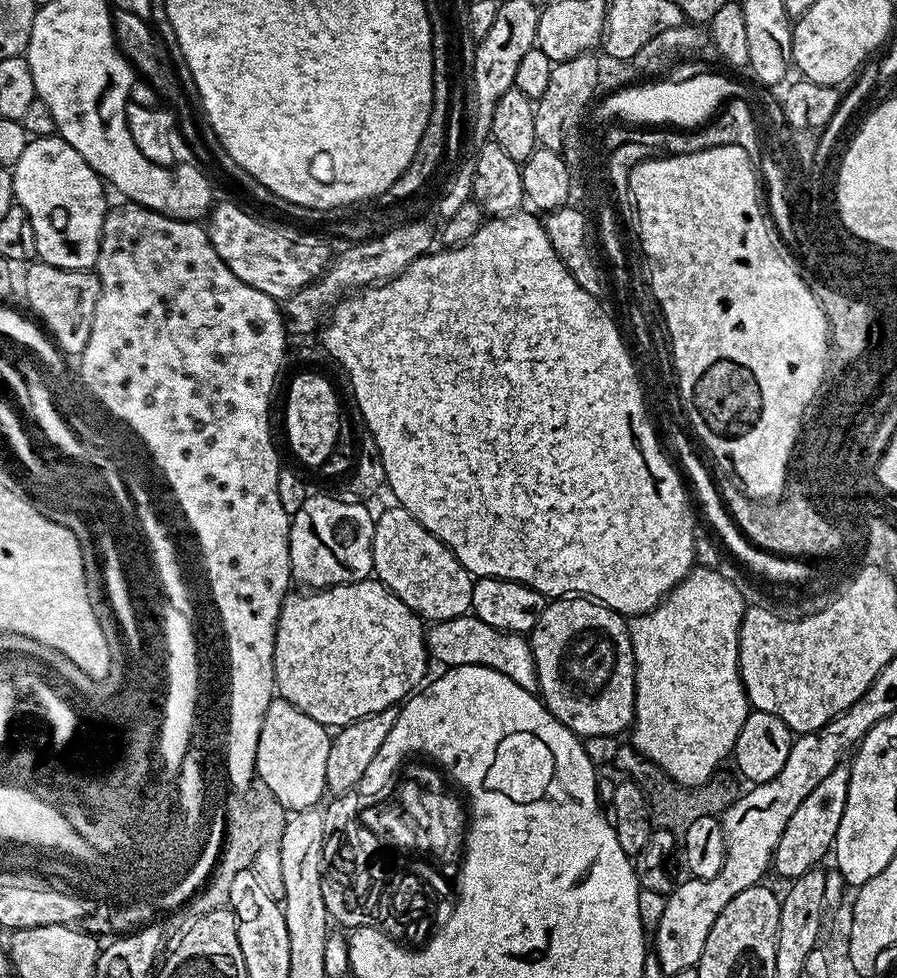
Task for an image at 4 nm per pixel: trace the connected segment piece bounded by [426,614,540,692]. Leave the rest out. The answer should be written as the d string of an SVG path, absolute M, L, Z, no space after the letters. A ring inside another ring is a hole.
M465 614L453 620L437 620L427 629L426 647L428 655L433 661L436 660L440 666L457 668L467 664L477 664L490 670L498 670L498 674L506 674L510 682L518 682L527 692L536 692L540 687L540 679L536 676L536 659L532 656L532 645L521 633L518 632L499 632L494 630L494 626L486 626L477 616Z

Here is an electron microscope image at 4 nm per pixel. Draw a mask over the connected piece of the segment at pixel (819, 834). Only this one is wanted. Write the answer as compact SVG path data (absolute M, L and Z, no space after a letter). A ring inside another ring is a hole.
M838 766L810 790L806 802L794 810L790 822L786 822L786 830L782 830L782 838L778 838L776 853L772 856L772 868L777 877L797 880L806 870L817 867L824 855L833 851L838 822L842 822L842 810L846 810L846 796L850 794L851 771L847 767Z

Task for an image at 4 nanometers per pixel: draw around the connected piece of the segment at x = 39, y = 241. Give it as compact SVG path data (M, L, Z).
M60 135L37 136L29 139L26 150L22 150L19 164L10 168L12 174L12 194L18 198L19 204L30 214L30 226L34 226L34 242L37 257L50 266L58 266L66 270L92 270L96 267L100 239L102 238L102 222L108 211L109 201L104 201L106 185L93 168L66 142Z

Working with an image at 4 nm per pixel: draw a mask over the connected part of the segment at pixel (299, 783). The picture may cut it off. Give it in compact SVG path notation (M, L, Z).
M276 698L266 710L258 735L256 775L289 813L317 807L326 796L326 758L332 739L325 725L314 722L290 702Z

